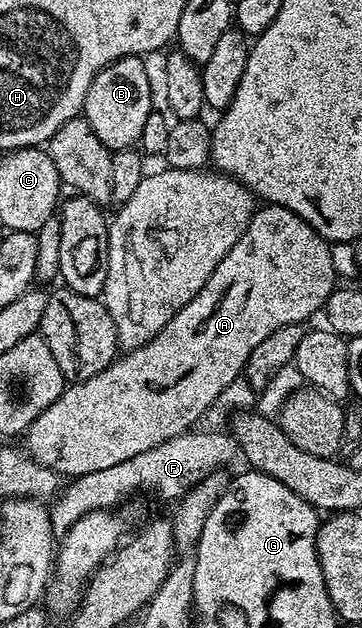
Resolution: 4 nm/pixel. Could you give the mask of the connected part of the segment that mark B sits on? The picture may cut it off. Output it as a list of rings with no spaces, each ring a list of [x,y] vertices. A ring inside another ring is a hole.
[[[143,57],[117,59],[106,65],[93,79],[93,83],[89,83],[89,91],[85,95],[82,116],[86,117],[89,127],[93,127],[97,139],[101,139],[101,143],[105,143],[105,147],[109,150],[129,149],[138,146],[142,139],[145,121],[153,110],[153,98],[143,60]]]

